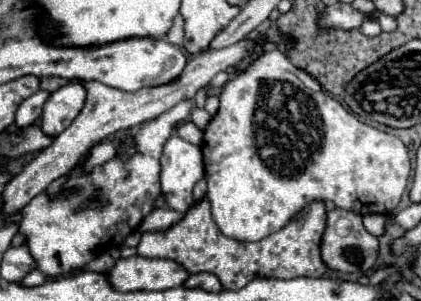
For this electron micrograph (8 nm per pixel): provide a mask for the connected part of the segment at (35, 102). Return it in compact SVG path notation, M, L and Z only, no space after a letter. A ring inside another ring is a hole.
M38 91L38 93L30 95L26 101L22 101L16 111L16 125L28 127L28 125L36 123L38 117L42 115L42 105L48 99L48 95L50 95L48 91Z

